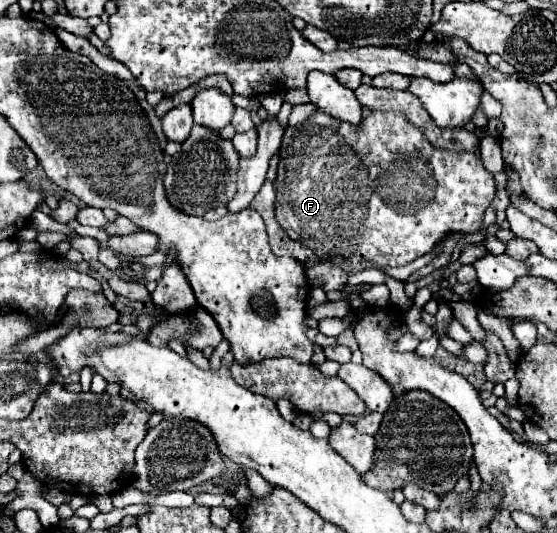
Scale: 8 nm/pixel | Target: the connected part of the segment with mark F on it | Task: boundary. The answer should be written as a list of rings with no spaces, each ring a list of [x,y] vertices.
[[[316,111],[304,123],[300,123],[298,127],[286,127],[280,151],[282,151],[282,155],[280,155],[280,163],[278,163],[278,175],[276,175],[276,181],[274,181],[276,221],[278,221],[280,229],[286,233],[288,239],[300,241],[302,245],[312,249],[314,255],[320,261],[340,263],[340,267],[346,275],[364,271],[362,261],[366,261],[366,259],[380,265],[380,267],[402,267],[402,265],[412,263],[414,259],[422,257],[424,253],[430,253],[434,249],[434,245],[438,245],[452,231],[462,231],[462,233],[480,231],[484,211],[486,211],[486,207],[490,205],[490,201],[494,199],[494,193],[496,193],[492,173],[488,173],[484,169],[482,161],[474,153],[462,153],[462,151],[458,153],[458,151],[446,151],[446,149],[432,147],[426,141],[426,137],[422,137],[420,129],[416,129],[404,115],[392,113],[392,111],[372,111],[372,115],[362,121],[362,125],[342,123],[342,121],[322,113],[322,111]]]

